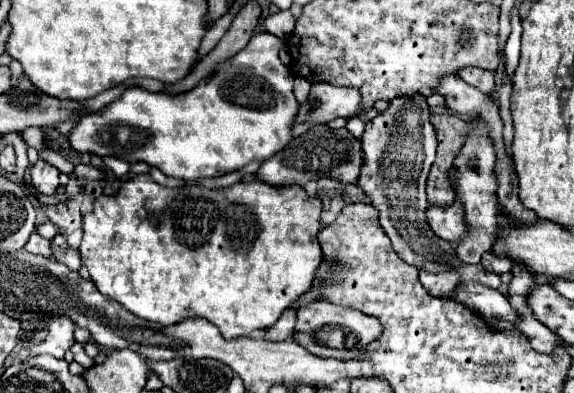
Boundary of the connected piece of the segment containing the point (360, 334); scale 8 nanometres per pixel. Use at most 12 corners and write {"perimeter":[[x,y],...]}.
{"perimeter":[[312,301],[294,341],[318,357],[366,359],[382,325],[358,309]]}

